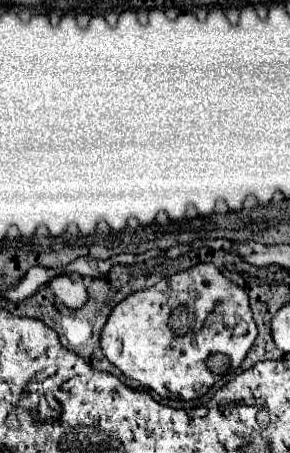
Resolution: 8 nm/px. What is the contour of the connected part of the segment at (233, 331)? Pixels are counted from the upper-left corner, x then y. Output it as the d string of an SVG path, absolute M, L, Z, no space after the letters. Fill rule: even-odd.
M197 263L191 269L173 273L171 277L165 277L165 281L131 293L125 301L117 303L101 331L101 349L109 363L121 369L123 375L153 389L157 395L171 399L197 399L203 397L221 377L241 365L255 337L257 327L251 319L247 293L231 283L213 263ZM221 303L225 303L225 323L205 327L209 313L219 311Z

